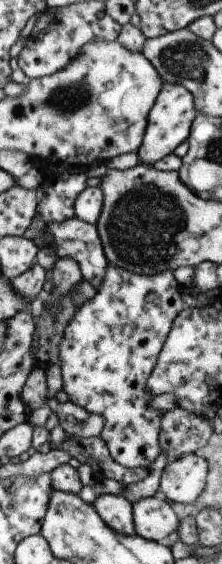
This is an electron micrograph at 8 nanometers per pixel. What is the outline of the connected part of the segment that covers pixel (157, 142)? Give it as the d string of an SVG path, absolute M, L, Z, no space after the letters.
M162 82L161 89L155 98L153 107L148 111L147 125L145 126L140 146L136 151L138 161L147 166L153 165L162 157L170 154L177 145L187 139L190 125L196 116L192 95L180 84Z

